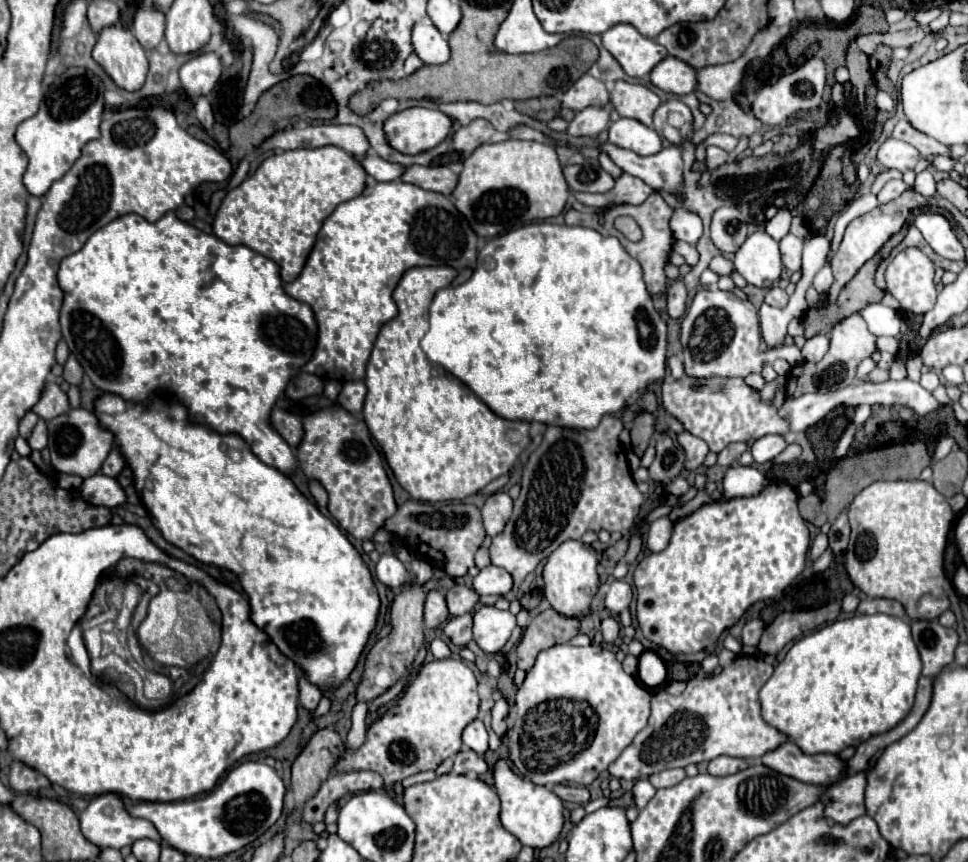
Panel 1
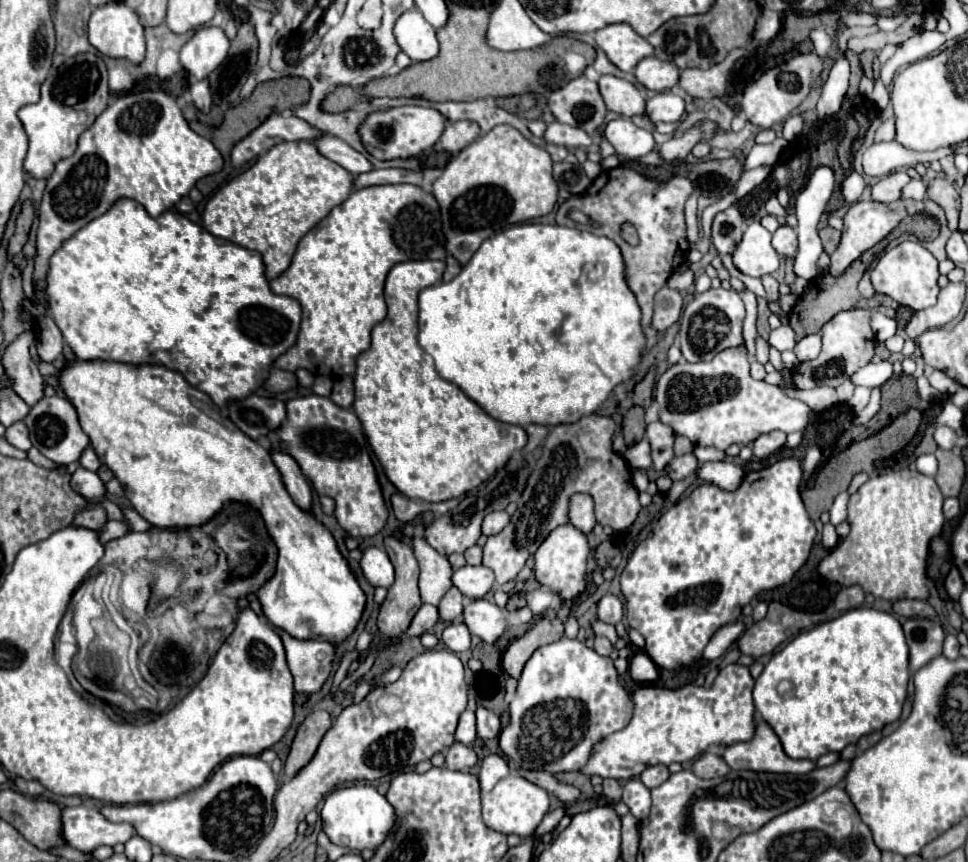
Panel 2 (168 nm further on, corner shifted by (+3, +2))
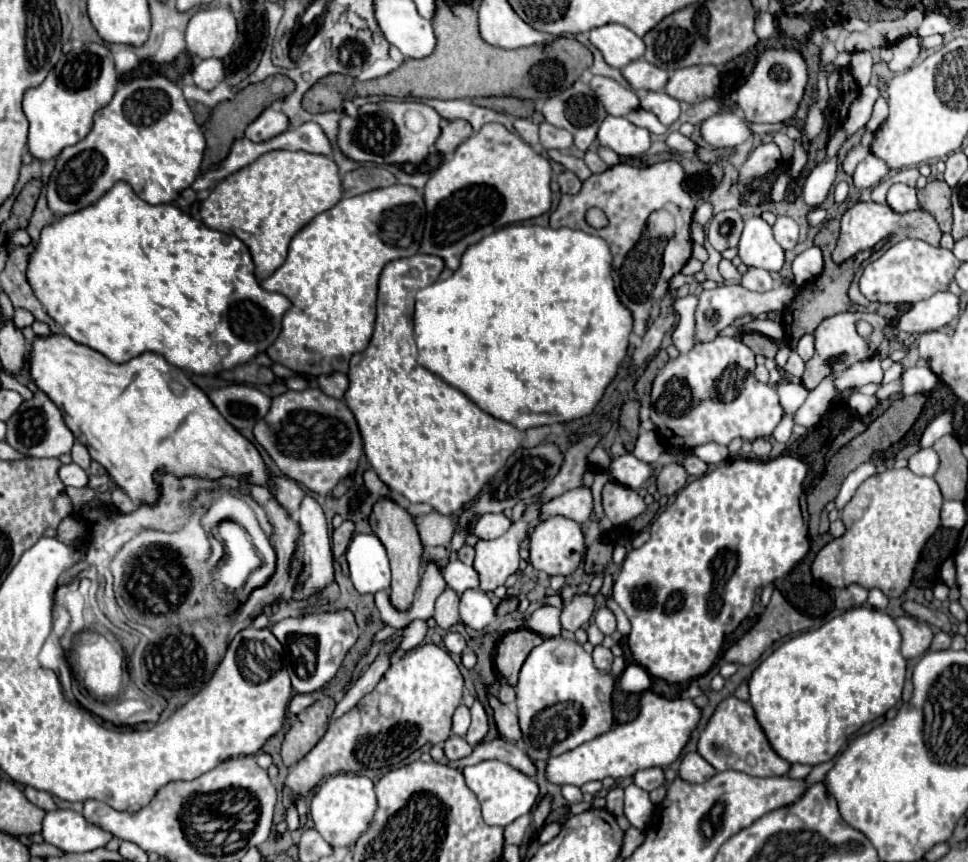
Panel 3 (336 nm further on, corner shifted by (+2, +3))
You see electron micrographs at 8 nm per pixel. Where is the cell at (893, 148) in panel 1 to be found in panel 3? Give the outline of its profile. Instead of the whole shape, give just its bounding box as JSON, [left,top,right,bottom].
[853,152,889,188]

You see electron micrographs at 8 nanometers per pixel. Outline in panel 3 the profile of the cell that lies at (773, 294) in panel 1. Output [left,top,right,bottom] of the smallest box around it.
[741,268,775,292]

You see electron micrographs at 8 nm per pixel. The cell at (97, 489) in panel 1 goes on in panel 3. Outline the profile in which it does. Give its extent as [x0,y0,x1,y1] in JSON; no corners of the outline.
[59,464,89,488]

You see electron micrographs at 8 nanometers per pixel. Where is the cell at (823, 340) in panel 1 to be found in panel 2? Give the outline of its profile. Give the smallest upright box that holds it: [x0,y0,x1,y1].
[794,333,822,361]

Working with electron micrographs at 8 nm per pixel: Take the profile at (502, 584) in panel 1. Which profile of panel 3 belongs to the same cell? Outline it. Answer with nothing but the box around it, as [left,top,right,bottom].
[443,560,479,594]

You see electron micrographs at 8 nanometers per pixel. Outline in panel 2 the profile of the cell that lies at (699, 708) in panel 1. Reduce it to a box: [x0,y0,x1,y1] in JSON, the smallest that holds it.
[580,663,754,779]

